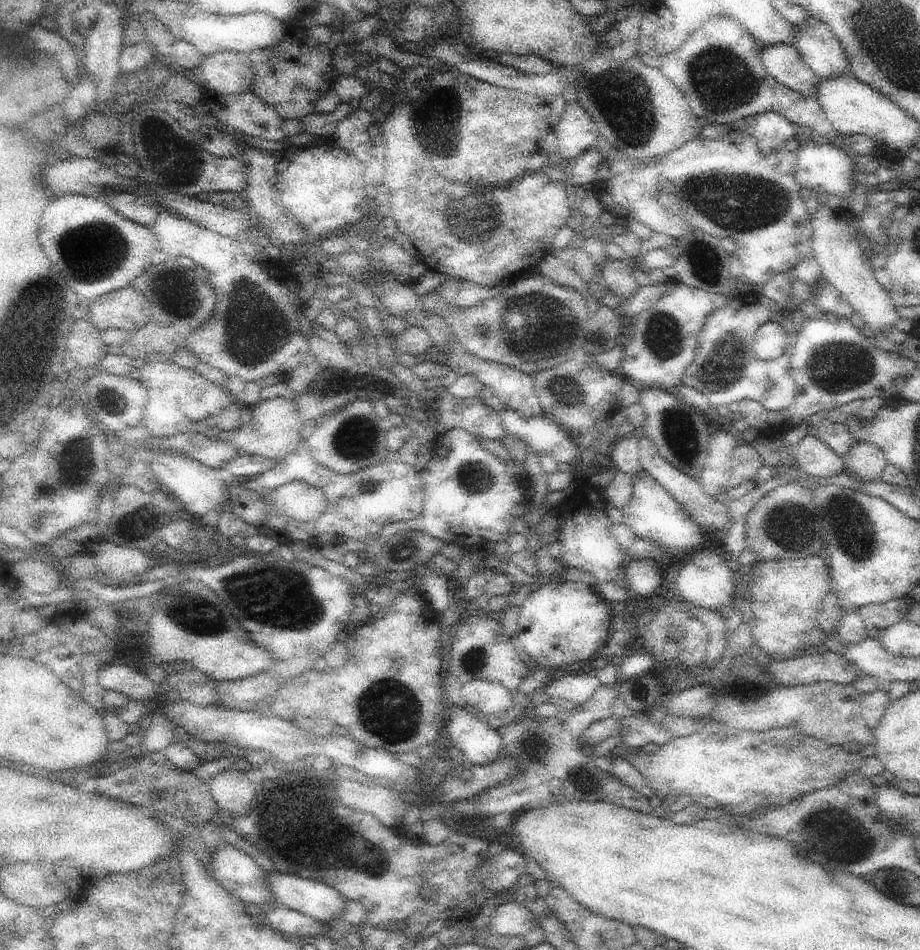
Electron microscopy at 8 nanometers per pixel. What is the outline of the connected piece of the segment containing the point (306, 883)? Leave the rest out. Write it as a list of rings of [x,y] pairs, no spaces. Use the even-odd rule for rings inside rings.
[[[266,872],[268,889],[276,902],[312,916],[321,923],[342,916],[348,902],[335,888],[295,874]]]

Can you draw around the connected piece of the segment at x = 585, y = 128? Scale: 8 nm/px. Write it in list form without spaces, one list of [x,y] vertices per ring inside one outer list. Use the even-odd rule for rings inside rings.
[[[576,101],[566,104],[553,133],[559,142],[560,156],[569,161],[577,160],[591,146],[596,146],[599,136],[596,123],[581,103]]]

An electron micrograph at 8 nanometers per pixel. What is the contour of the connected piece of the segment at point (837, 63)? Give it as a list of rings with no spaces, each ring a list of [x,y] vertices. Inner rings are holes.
[[[808,17],[803,27],[795,26],[791,45],[817,77],[831,77],[831,74],[841,73],[849,66],[843,46],[832,29],[814,17]]]

